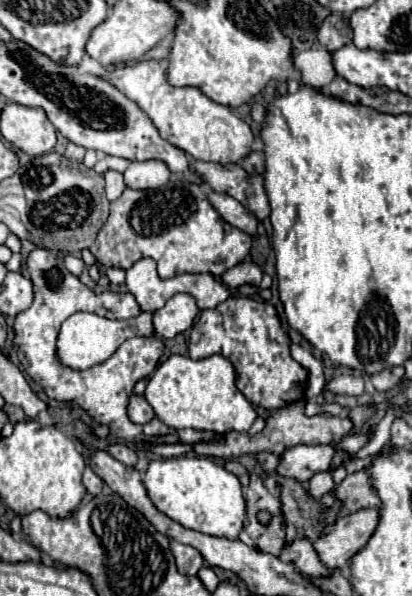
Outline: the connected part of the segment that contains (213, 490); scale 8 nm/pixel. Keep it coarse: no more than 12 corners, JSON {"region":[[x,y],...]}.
{"region":[[205,456],[149,464],[155,508],[185,528],[235,540],[237,476]]}

